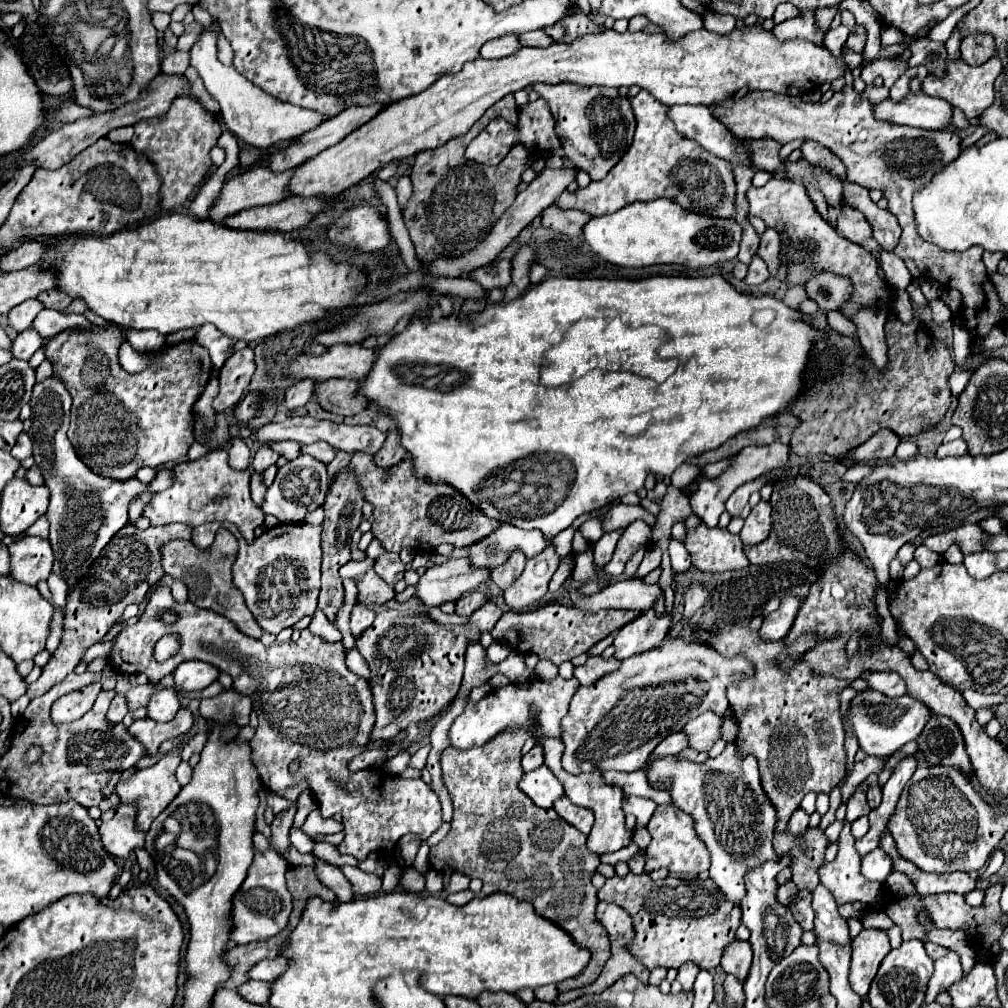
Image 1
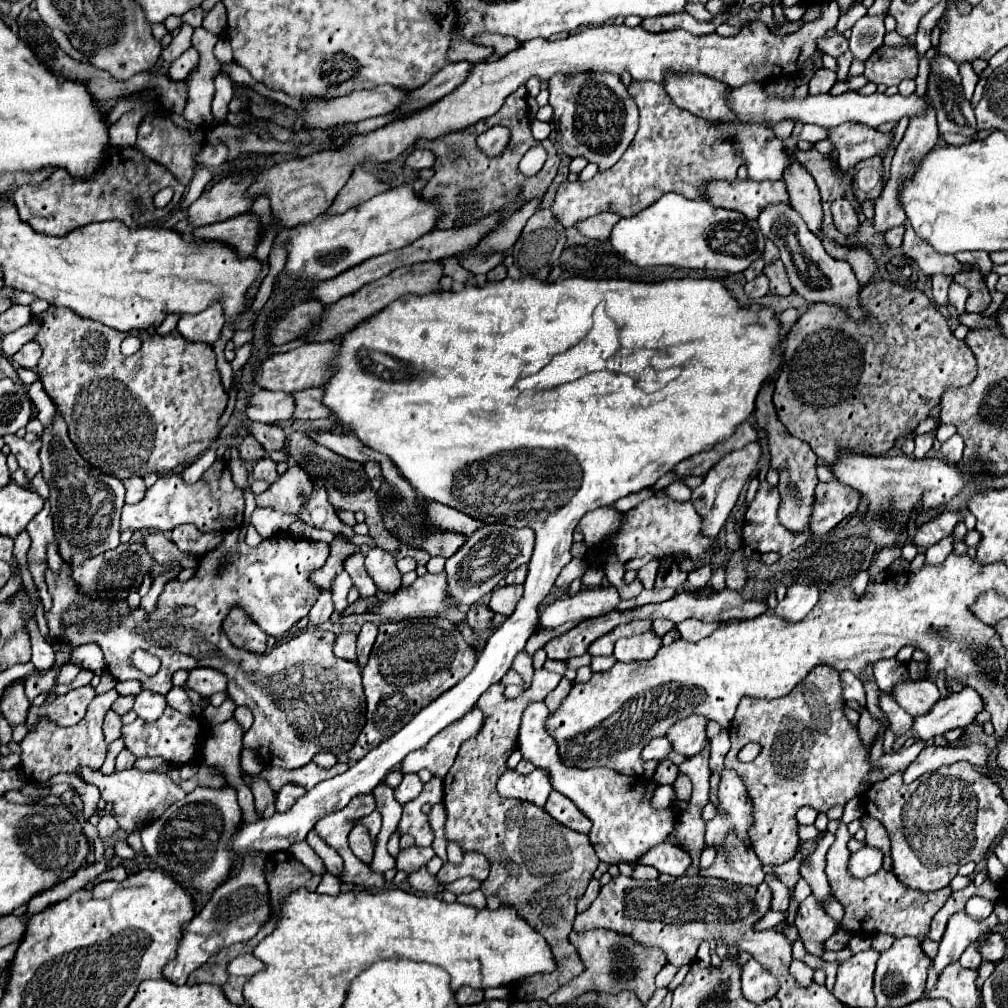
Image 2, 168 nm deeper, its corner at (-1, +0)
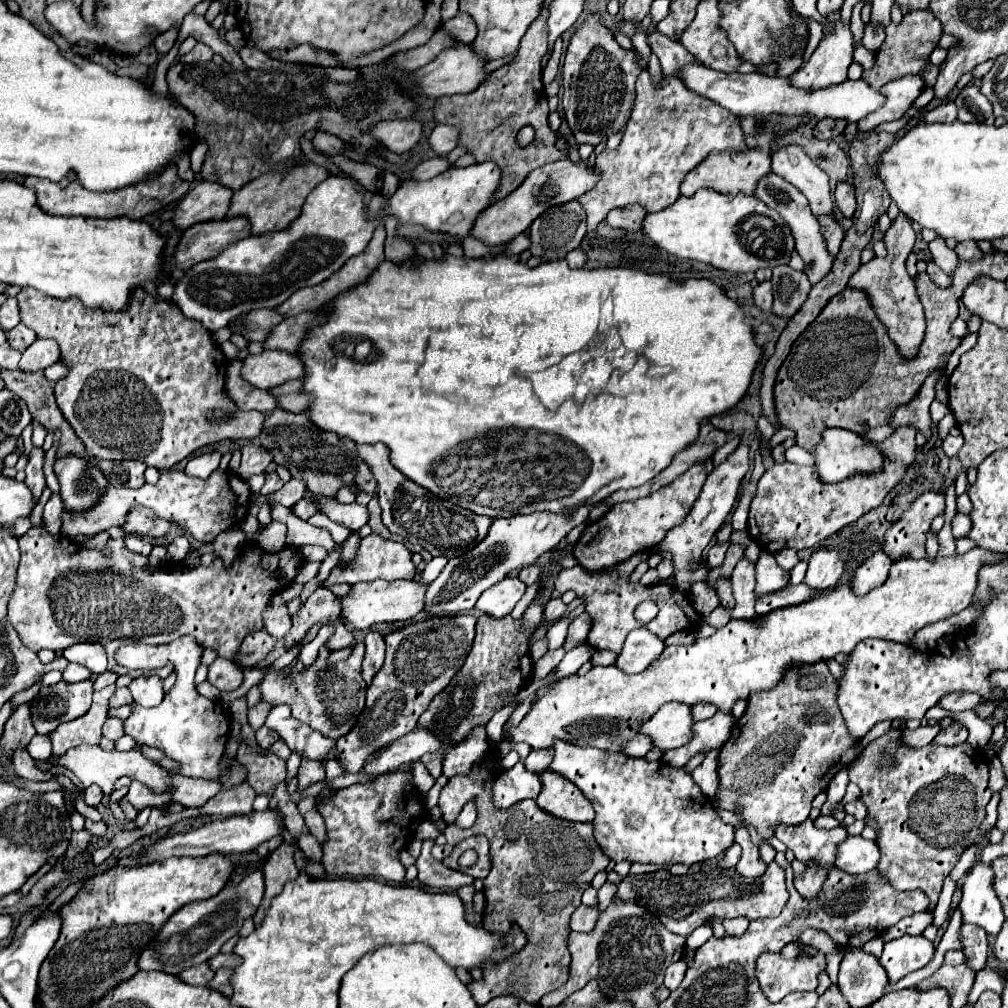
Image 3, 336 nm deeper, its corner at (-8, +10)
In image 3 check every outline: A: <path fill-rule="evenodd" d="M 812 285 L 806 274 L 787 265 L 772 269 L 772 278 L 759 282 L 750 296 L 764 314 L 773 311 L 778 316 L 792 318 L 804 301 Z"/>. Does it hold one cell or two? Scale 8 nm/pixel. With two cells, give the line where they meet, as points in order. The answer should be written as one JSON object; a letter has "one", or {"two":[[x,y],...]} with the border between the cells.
{"A":{"two":[[771,279],[772,295],[772,310]]}}

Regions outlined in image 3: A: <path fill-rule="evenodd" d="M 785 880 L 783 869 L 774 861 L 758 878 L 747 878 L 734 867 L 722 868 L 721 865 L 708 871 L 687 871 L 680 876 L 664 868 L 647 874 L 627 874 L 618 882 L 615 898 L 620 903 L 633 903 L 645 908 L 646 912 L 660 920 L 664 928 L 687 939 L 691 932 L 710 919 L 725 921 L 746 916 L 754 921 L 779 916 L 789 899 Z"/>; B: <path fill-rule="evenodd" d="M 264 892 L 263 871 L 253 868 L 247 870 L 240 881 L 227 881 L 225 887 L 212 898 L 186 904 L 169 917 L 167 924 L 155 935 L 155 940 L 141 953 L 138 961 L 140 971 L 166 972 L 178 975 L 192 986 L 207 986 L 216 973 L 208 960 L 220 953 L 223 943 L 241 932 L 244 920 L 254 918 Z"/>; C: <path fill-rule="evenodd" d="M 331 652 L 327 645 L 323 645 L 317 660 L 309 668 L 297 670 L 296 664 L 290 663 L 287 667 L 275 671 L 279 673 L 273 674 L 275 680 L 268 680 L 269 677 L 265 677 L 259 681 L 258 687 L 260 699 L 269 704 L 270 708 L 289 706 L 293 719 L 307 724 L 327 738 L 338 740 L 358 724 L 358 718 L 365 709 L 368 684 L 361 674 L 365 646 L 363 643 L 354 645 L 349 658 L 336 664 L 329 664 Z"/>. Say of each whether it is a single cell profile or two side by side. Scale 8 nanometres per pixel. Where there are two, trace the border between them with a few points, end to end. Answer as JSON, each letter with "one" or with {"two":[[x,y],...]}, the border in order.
{"A":"one","B":{"two":[[207,962],[202,961],[191,965],[177,974]]},"C":"one"}

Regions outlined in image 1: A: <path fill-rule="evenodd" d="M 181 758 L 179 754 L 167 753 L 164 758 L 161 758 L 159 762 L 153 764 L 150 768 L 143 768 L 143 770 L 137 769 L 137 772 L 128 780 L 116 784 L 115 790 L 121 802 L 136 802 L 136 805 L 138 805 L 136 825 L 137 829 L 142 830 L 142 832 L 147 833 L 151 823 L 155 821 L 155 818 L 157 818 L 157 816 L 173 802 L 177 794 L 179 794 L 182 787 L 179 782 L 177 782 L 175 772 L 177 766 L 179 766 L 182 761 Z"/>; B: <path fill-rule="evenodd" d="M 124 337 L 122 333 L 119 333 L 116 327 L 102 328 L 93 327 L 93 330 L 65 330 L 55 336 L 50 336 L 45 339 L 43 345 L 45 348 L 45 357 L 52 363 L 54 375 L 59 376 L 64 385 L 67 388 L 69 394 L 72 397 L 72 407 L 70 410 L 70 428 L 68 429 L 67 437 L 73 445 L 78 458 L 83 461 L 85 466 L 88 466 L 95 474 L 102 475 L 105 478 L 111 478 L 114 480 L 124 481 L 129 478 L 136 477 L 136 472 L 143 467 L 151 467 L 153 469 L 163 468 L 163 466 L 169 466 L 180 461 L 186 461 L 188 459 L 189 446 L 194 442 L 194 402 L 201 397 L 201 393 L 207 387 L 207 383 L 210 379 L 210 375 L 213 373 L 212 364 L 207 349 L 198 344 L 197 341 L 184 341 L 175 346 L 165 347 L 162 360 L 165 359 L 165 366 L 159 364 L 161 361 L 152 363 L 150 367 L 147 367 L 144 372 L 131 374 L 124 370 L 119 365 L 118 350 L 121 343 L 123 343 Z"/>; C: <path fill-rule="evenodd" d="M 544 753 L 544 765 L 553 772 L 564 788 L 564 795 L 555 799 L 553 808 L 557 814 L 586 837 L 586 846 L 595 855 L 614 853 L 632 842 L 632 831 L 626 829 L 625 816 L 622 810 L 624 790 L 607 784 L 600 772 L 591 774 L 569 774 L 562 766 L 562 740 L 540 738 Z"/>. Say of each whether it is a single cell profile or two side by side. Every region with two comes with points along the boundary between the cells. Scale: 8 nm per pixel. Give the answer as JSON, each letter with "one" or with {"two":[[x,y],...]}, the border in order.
{"A":"one","B":"one","C":{"two":[[563,795],[591,811],[593,822],[587,836]]}}

